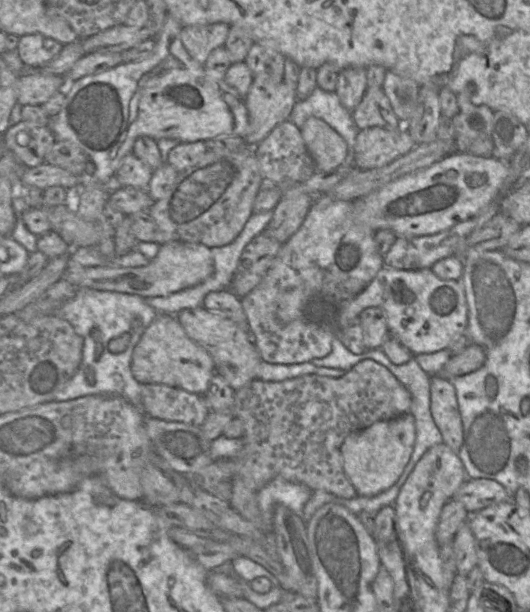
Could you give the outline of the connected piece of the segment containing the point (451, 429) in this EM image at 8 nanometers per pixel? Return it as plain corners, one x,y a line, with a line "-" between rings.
430,375
430,411
443,443
458,453
463,443
463,424
456,390
446,377

